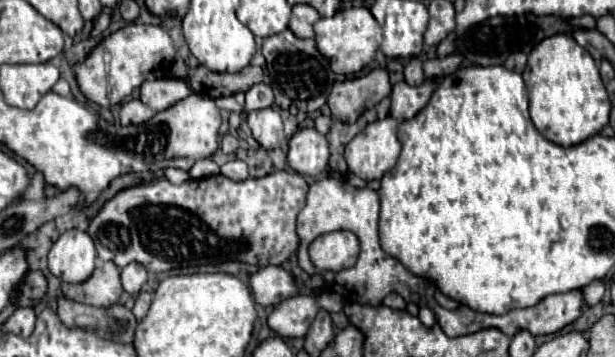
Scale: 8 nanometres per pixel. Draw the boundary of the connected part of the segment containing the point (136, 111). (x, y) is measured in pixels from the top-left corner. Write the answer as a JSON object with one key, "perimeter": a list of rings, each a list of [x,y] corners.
{"perimeter":[[[131,99],[127,103],[123,103],[119,117],[121,117],[121,125],[129,125],[129,123],[145,123],[149,121],[149,117],[153,117],[153,109],[147,107],[143,101],[139,99]]]}

